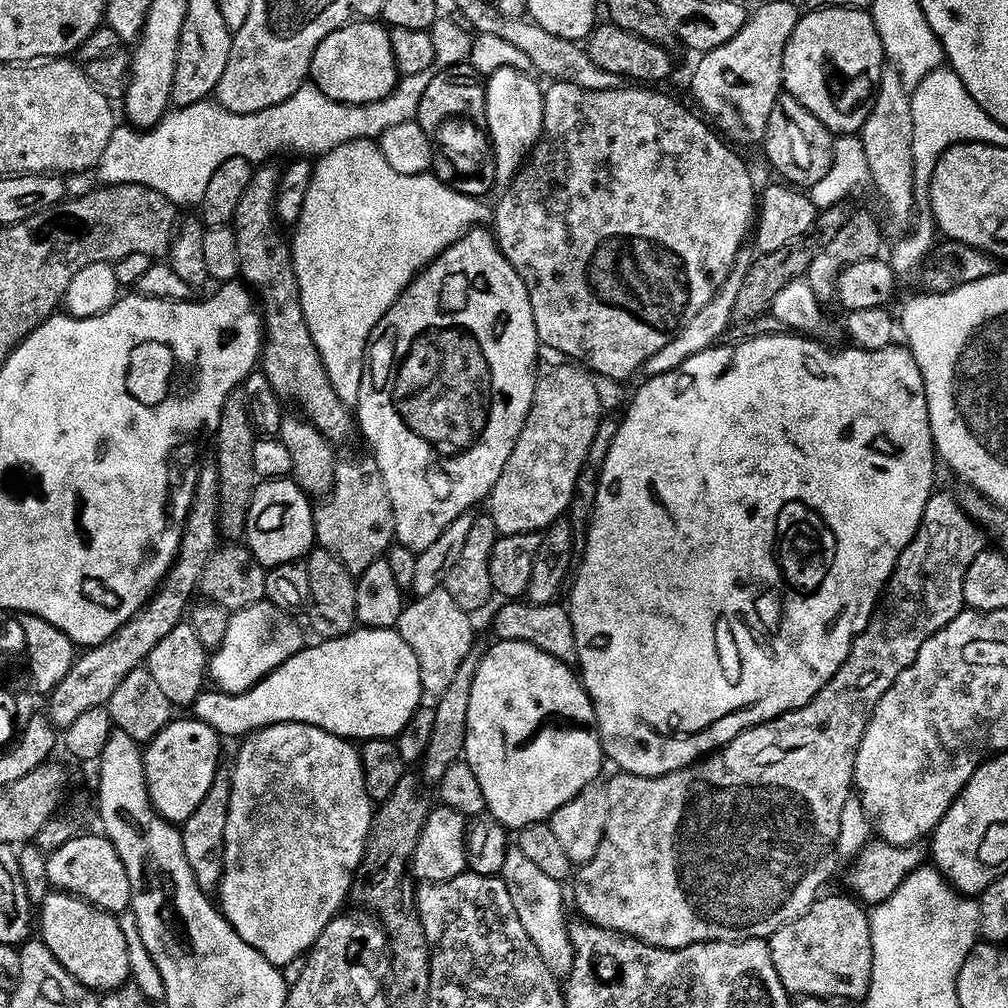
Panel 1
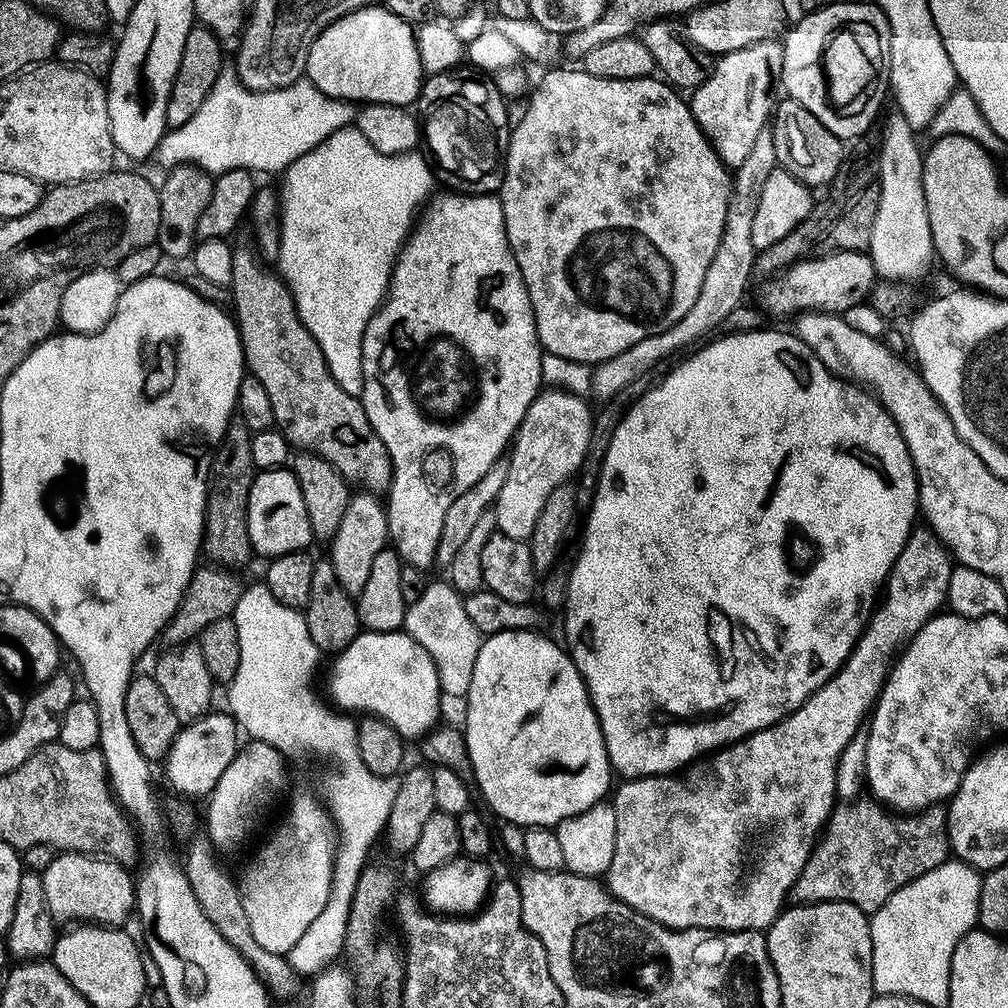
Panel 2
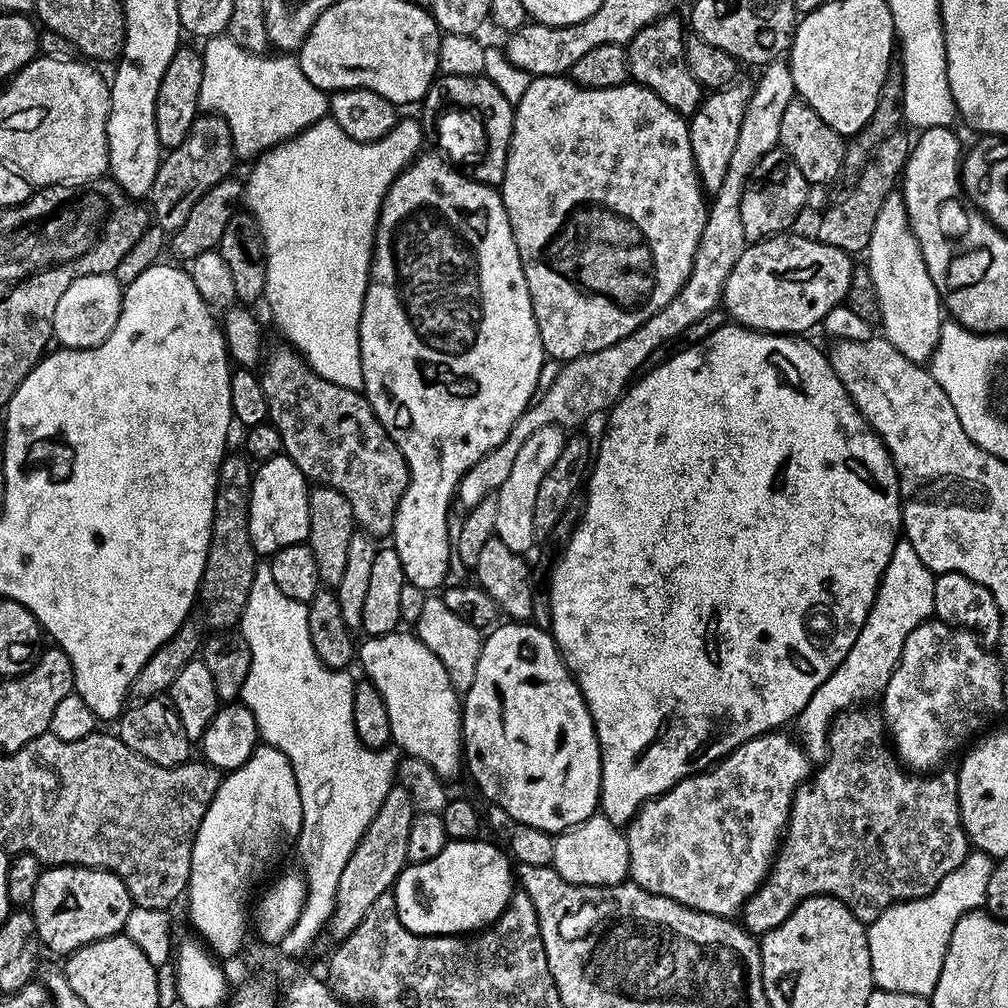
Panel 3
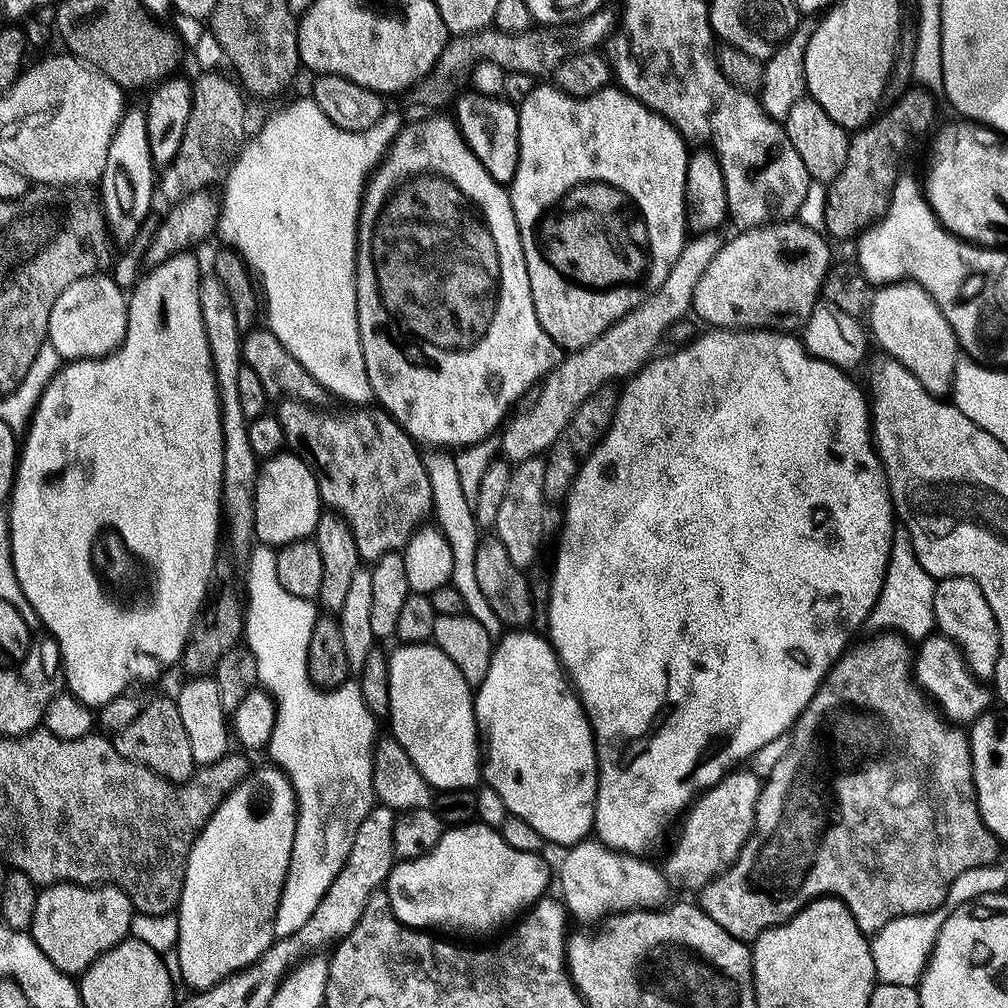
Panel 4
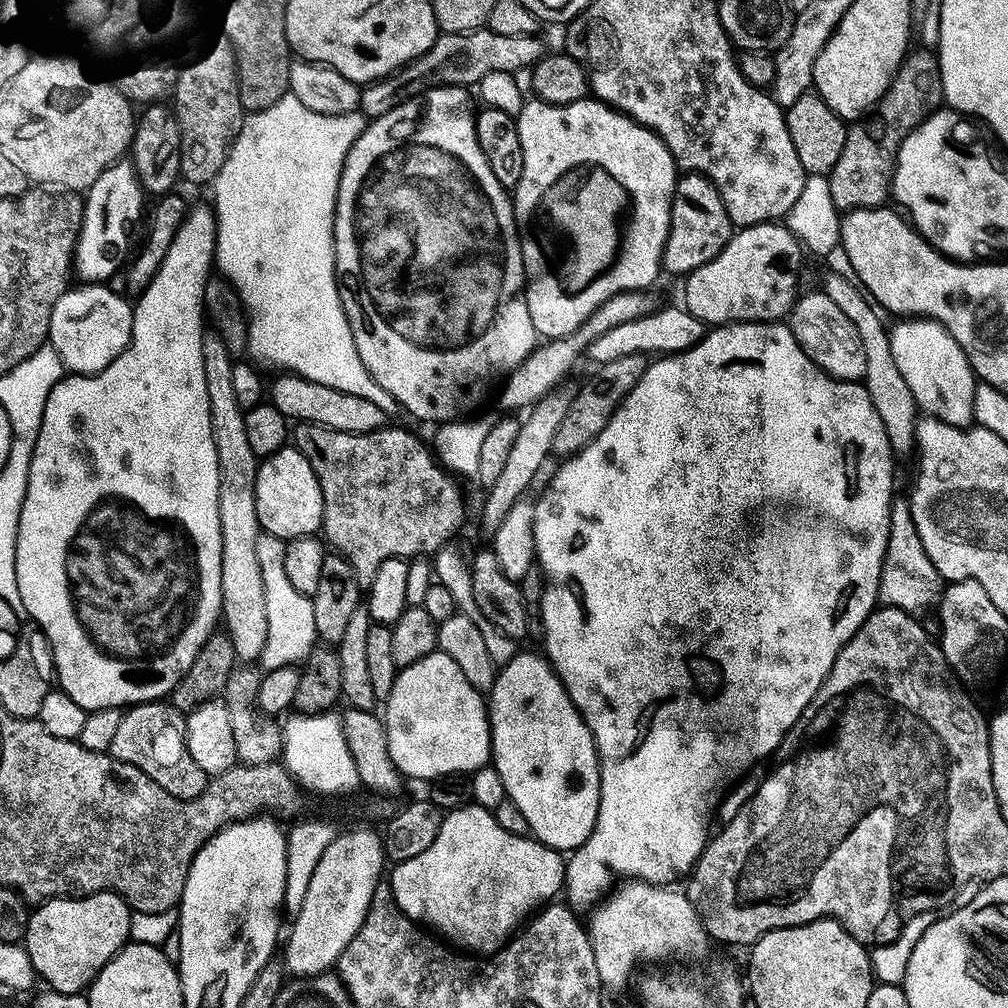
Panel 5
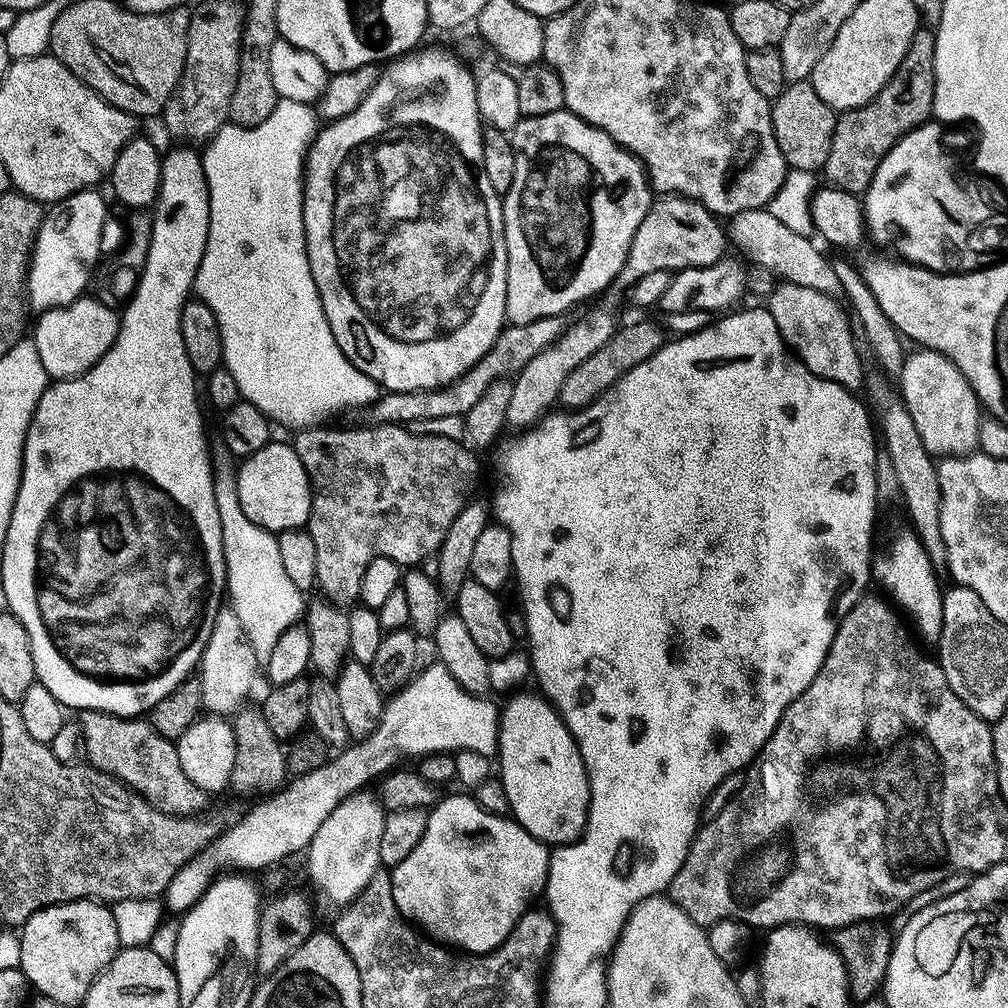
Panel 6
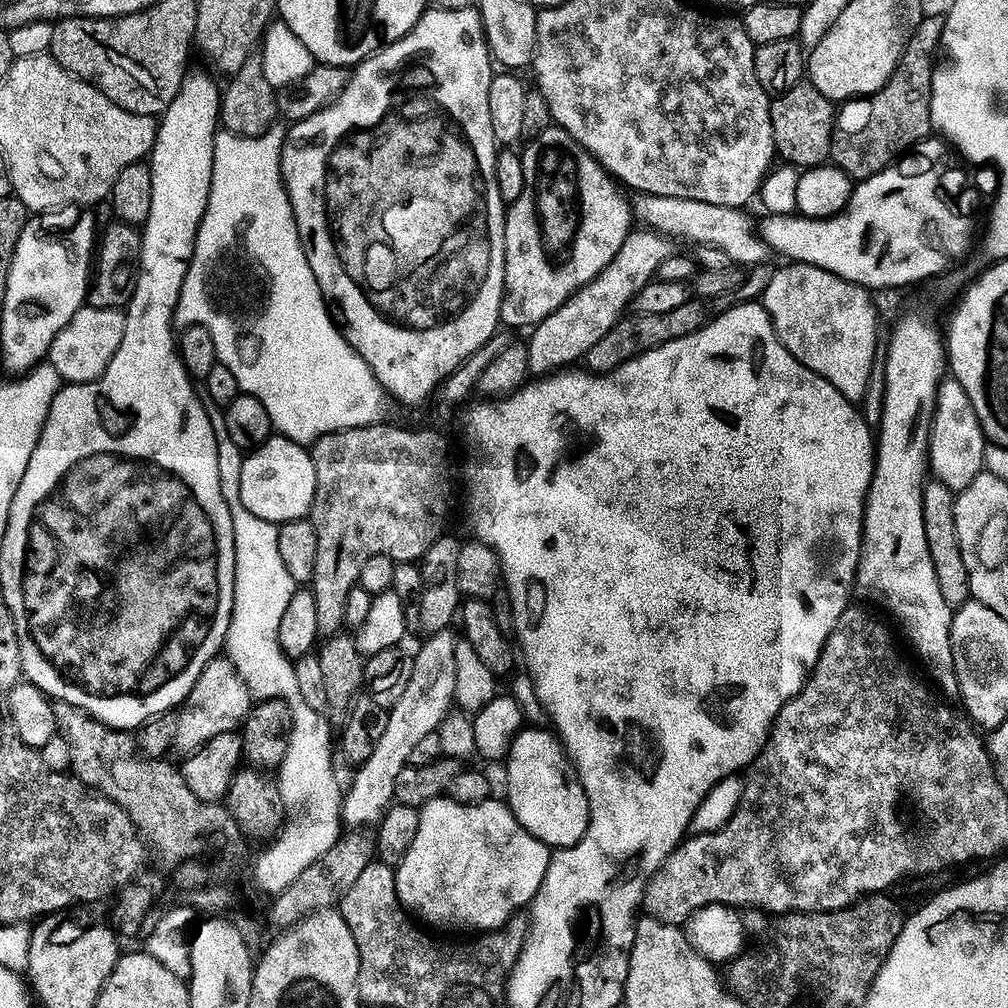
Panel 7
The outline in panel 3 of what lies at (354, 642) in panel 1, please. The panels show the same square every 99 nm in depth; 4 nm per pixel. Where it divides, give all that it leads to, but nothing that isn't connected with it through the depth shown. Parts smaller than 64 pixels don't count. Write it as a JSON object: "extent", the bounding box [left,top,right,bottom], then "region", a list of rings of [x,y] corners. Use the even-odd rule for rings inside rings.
{"extent":[358,630,462,778],"region":[[[397,630],[388,633],[387,636],[374,636],[365,639],[365,644],[361,643],[358,648],[358,660],[364,663],[363,675],[372,681],[372,685],[378,689],[384,696],[386,702],[386,710],[390,714],[390,726],[392,727],[392,738],[397,749],[403,750],[408,756],[416,756],[418,759],[424,759],[436,773],[441,777],[448,778],[451,772],[461,771],[462,768],[462,716],[458,711],[458,693],[453,688],[450,678],[446,674],[446,666],[442,666],[442,662],[438,662],[438,658],[434,658],[434,654],[430,654],[430,650],[421,640],[416,637],[411,631],[404,632],[405,630]]]}

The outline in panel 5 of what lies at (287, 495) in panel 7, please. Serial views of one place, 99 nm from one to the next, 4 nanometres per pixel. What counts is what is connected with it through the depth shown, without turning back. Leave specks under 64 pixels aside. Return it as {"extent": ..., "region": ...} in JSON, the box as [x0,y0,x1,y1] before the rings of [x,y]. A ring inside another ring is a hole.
{"extent":[253,446,324,542],"region":[[[295,446],[279,448],[274,454],[263,457],[256,469],[256,484],[253,487],[255,501],[255,523],[270,535],[277,536],[280,542],[296,540],[299,536],[310,536],[321,531],[324,523],[324,503],[322,502],[322,490],[310,462]]]}

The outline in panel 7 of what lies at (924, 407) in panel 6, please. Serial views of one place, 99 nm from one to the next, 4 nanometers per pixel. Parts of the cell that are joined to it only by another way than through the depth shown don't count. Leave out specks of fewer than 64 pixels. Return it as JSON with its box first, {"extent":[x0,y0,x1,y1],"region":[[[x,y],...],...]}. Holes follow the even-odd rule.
{"extent":[926,378,986,493],"region":[[[951,378],[941,379],[940,388],[936,391],[936,402],[932,405],[930,419],[926,424],[926,451],[928,468],[937,481],[958,493],[979,474],[984,466],[984,450],[986,437],[978,422],[978,414],[974,414],[974,406],[970,406],[970,398],[966,390]]]}

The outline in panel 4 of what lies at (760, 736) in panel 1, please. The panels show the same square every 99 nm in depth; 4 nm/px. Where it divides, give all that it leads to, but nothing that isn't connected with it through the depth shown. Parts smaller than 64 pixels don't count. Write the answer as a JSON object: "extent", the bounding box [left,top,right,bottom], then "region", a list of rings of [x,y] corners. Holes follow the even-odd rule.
{"extent":[662,770,762,888],"region":[[[733,770],[712,788],[706,788],[683,813],[684,825],[676,845],[662,863],[662,875],[669,885],[680,888],[705,888],[715,876],[733,864],[742,846],[756,827],[756,807],[762,789],[761,777],[751,770]]]}

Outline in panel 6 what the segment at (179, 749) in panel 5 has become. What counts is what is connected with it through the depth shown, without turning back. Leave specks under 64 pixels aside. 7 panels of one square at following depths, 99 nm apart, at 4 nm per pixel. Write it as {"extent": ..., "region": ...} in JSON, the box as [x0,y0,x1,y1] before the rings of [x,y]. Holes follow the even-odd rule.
{"extent":[79,710,209,816],"region":[[[91,710],[81,711],[79,716],[82,752],[92,767],[119,780],[136,795],[143,796],[158,811],[171,816],[196,816],[208,808],[209,793],[194,786],[194,782],[186,778],[186,773],[178,762],[175,743],[163,740],[147,719]]]}

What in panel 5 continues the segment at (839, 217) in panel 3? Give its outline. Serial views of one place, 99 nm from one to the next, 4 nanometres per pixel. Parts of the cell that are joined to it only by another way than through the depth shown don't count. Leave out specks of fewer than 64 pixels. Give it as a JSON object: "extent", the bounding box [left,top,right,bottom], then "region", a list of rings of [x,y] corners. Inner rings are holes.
{"extent":[827,51,943,210],"region":[[[909,51],[880,101],[867,114],[848,124],[842,154],[827,175],[830,196],[837,210],[879,208],[889,199],[892,170],[902,142],[941,107],[943,94],[937,57],[933,53],[931,56],[928,52]]]}

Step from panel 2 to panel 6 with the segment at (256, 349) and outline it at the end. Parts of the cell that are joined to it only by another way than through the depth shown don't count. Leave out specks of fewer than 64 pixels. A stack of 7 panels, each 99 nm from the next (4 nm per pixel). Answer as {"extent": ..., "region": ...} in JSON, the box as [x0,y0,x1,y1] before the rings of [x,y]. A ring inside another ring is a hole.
{"extent":[294,424,480,606],"region":[[[376,424],[372,428],[324,428],[328,426],[313,426],[301,428],[295,433],[294,447],[302,466],[306,470],[312,486],[312,505],[306,530],[310,538],[314,538],[314,555],[318,558],[318,570],[316,571],[316,582],[323,599],[329,604],[337,606],[352,606],[359,601],[360,587],[362,586],[362,574],[366,574],[366,566],[379,556],[385,556],[401,566],[416,566],[427,558],[435,557],[440,551],[442,542],[446,538],[446,530],[454,526],[454,518],[464,509],[464,505],[469,503],[472,487],[476,484],[476,479],[480,476],[480,464],[471,456],[463,443],[459,444],[456,440],[451,440],[448,436],[419,436],[416,432],[408,432],[407,427],[399,424]]]}

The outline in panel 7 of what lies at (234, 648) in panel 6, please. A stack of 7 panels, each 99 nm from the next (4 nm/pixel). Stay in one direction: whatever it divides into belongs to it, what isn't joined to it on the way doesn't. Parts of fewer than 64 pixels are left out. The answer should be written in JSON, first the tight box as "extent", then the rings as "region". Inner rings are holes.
{"extent":[175,658,254,754],"region":[[[227,658],[211,660],[202,670],[198,682],[190,690],[178,715],[178,734],[175,747],[185,748],[185,753],[192,754],[210,738],[223,732],[235,732],[248,717],[248,709],[252,707],[254,697],[249,692],[246,682],[238,674],[238,670]]]}

